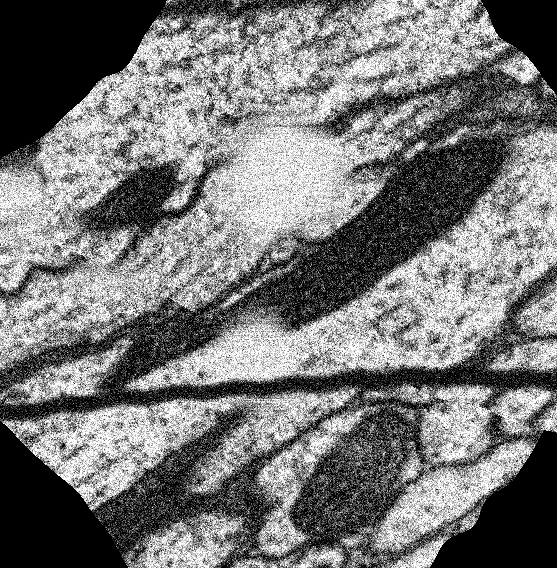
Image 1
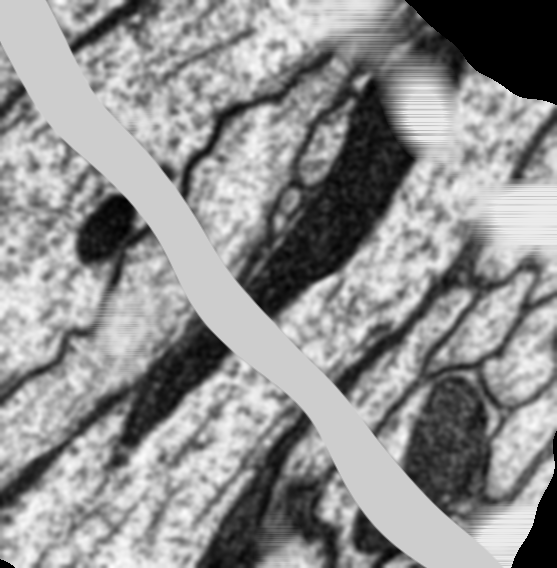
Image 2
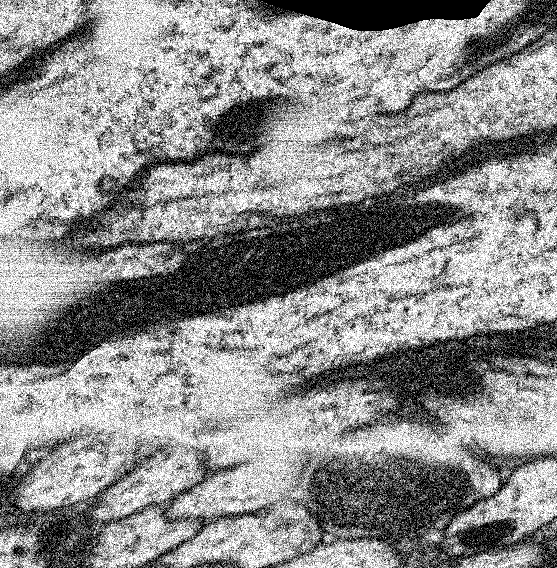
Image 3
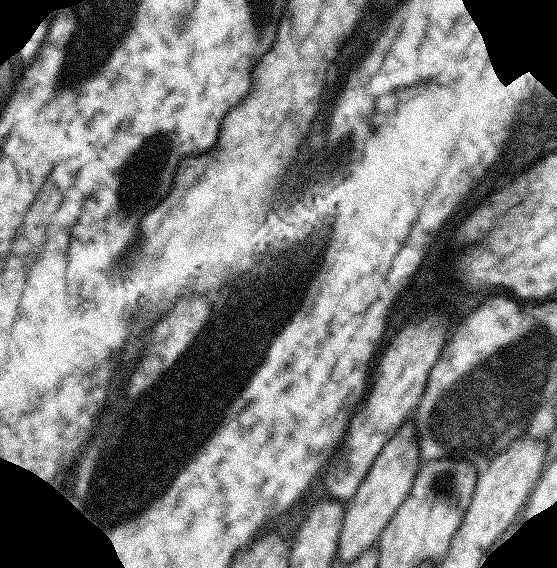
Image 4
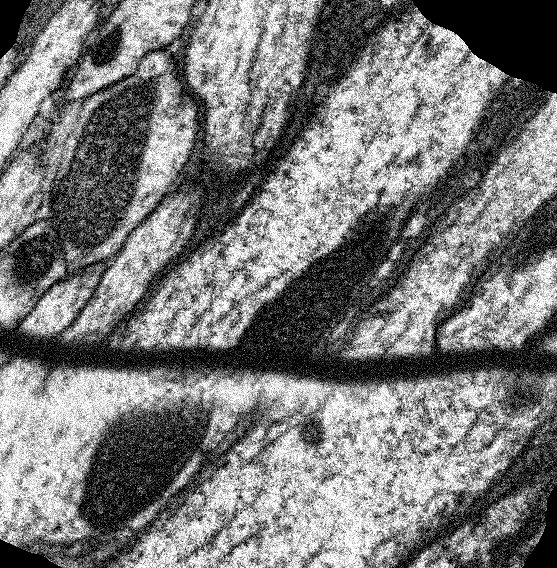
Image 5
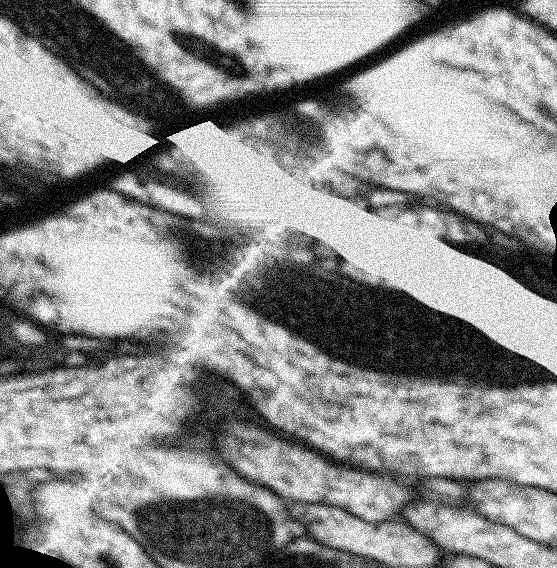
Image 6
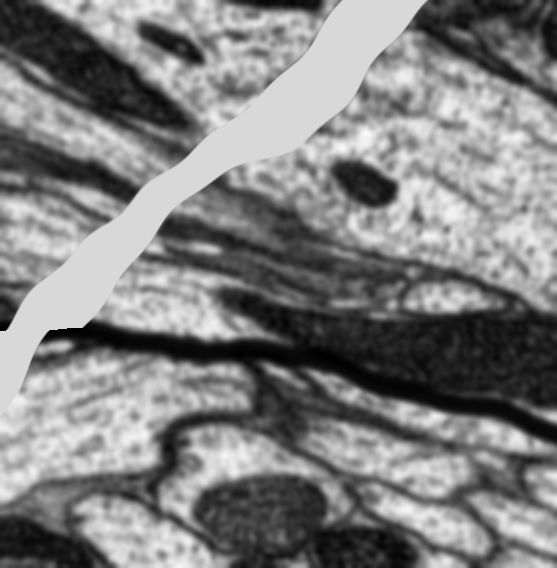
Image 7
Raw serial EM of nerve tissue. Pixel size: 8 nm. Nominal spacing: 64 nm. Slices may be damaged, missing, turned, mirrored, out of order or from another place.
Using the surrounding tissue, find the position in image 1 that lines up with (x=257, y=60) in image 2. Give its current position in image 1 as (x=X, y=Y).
(x=319, y=90)

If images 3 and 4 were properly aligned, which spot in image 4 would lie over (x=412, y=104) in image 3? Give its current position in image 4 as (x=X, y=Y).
(x=254, y=78)

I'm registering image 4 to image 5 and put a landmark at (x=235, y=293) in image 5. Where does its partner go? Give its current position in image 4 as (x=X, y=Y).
(x=320, y=325)

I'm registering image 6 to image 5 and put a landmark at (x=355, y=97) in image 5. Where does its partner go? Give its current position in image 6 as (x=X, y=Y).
(x=45, y=303)

